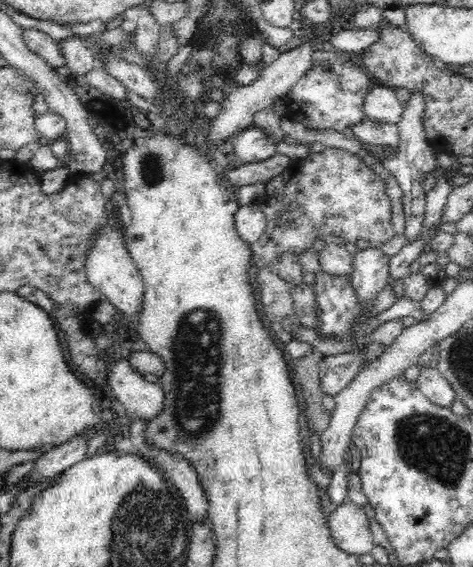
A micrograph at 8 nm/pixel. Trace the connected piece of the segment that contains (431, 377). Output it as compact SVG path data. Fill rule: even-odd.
M421 368L420 375L415 381L416 387L422 391L430 402L450 408L452 402L456 400L454 387L435 368Z

